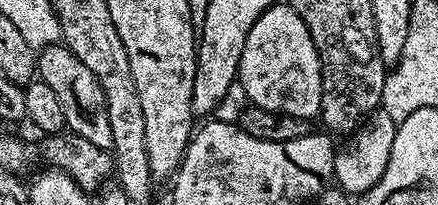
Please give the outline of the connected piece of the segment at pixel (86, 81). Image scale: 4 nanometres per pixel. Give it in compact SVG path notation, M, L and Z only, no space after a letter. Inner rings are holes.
M48 44L37 54L37 78L38 81L49 84L57 95L61 109L65 112L67 121L66 129L72 130L71 134L76 138L84 138L91 144L97 144L103 149L112 147L113 132L109 124L107 102L101 86L97 84L97 76L77 60L77 56L65 44Z

